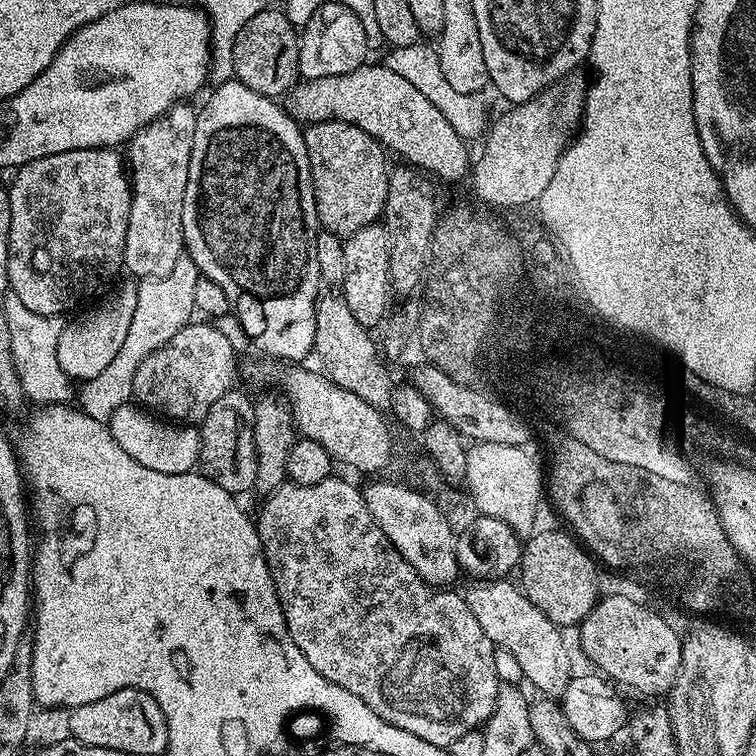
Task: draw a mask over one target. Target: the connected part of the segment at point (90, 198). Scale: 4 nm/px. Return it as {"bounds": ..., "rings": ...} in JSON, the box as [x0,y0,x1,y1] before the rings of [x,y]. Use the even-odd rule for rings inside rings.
{"bounds":[7,147,132,316],"rings":[[[115,147],[111,148],[83,148],[82,150],[66,150],[62,154],[50,154],[46,158],[38,158],[29,164],[22,164],[15,169],[12,184],[7,185],[9,202],[9,222],[8,231],[8,286],[11,295],[22,302],[22,306],[27,306],[29,310],[34,310],[34,314],[43,316],[60,316],[68,312],[83,296],[91,294],[95,288],[100,288],[116,271],[124,268],[123,248],[126,246],[126,232],[128,215],[131,210],[132,185],[129,169],[126,167],[126,160],[120,156]]]}

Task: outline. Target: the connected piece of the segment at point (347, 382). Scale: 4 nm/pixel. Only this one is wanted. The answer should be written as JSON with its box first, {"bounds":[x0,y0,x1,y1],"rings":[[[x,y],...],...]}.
{"bounds":[312,295,394,406],"rings":[[[321,295],[317,299],[316,329],[314,330],[312,347],[314,349],[314,356],[320,359],[321,366],[319,365],[319,367],[322,369],[323,375],[327,376],[333,384],[336,384],[342,390],[346,390],[350,394],[362,398],[362,402],[384,406],[391,401],[394,388],[393,385],[388,385],[387,374],[376,365],[376,344],[368,336],[371,336],[369,329],[363,328],[358,322],[358,318],[354,318],[352,308],[346,304],[343,295]]]}

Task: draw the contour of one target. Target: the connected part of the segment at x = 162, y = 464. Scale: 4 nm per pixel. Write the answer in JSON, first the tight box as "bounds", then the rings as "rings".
{"bounds":[106,402,199,474],"rings":[[[129,402],[114,410],[106,423],[114,442],[118,442],[118,446],[122,446],[122,450],[126,450],[134,462],[142,462],[142,466],[149,470],[158,470],[158,474],[182,474],[197,467],[199,447],[194,446],[193,441],[192,444],[188,441],[187,434],[180,429],[183,427],[157,418],[151,411],[135,403]]]}

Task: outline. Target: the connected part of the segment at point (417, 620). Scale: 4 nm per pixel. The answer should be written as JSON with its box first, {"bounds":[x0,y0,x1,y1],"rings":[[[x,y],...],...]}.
{"bounds":[255,474,501,748],"rings":[[[333,474],[327,480],[318,482],[314,486],[302,486],[285,482],[275,490],[269,491],[268,497],[264,500],[264,505],[260,508],[260,517],[255,517],[256,533],[260,539],[260,551],[268,569],[272,575],[272,585],[278,594],[278,602],[282,606],[282,614],[286,618],[286,626],[294,646],[302,650],[306,662],[322,674],[330,682],[342,686],[342,690],[350,690],[378,718],[414,734],[431,744],[437,744],[440,748],[448,748],[464,734],[479,729],[485,723],[491,713],[495,710],[496,695],[501,687],[501,681],[496,676],[494,666],[494,654],[496,648],[492,640],[486,638],[482,626],[478,626],[478,618],[470,610],[470,606],[465,602],[463,595],[453,590],[437,590],[423,582],[418,583],[416,573],[412,571],[409,564],[400,557],[395,548],[389,544],[388,539],[382,534],[382,530],[374,522],[370,510],[364,501],[363,491],[359,487],[355,488],[348,480],[339,480],[339,475]]]}

